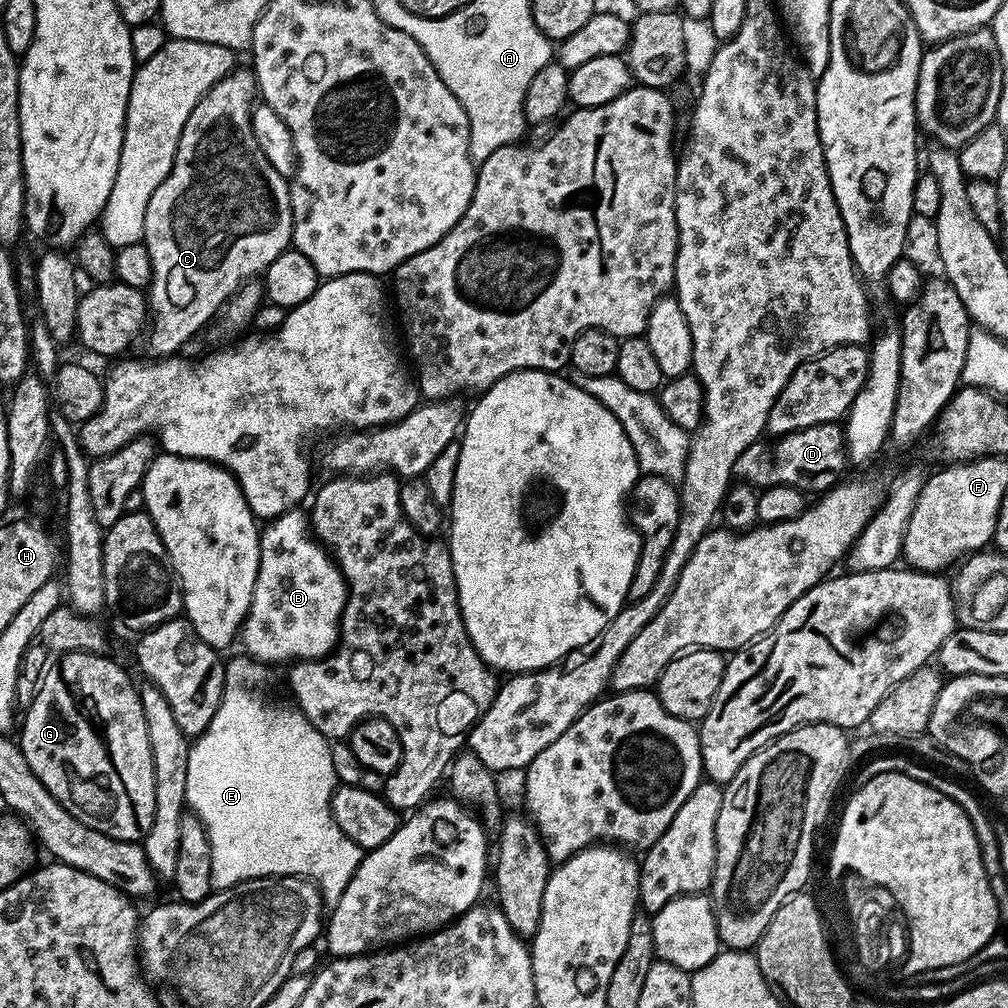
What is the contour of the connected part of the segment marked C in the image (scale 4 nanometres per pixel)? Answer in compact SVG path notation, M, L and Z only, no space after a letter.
M237 66L222 77L205 96L200 97L198 106L186 118L186 126L182 130L182 138L178 142L178 150L174 154L174 166L170 174L154 190L150 198L150 206L146 206L146 226L144 227L143 244L150 250L152 262L152 286L147 289L148 306L150 309L150 331L148 336L148 348L153 357L167 358L179 353L180 347L195 334L199 328L204 328L212 319L217 319L218 313L224 304L240 289L241 284L251 281L253 278L264 274L267 268L279 255L287 251L292 243L292 190L289 181L274 166L270 166L270 158L262 152L258 144L258 138L254 136L252 129L252 109L258 100L258 87L256 73L248 66Z

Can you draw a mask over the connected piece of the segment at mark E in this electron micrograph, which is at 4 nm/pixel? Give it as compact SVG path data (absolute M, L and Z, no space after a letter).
M239 654L232 661L224 664L224 693L220 699L218 710L205 732L195 737L190 747L190 762L186 774L186 798L187 807L199 816L200 821L206 826L206 834L210 838L210 854L212 855L212 887L232 888L241 884L243 880L257 880L263 876L302 876L312 881L313 885L319 887L320 894L324 898L325 905L334 906L342 898L350 878L358 870L362 859L362 850L342 830L338 830L338 822L334 822L332 813L332 795L335 794L338 781L334 774L334 762L330 762L332 744L323 735L321 729L315 728L313 724L295 707L279 708L276 704L267 704L254 689L264 680L265 665L260 661L249 658L247 655Z

